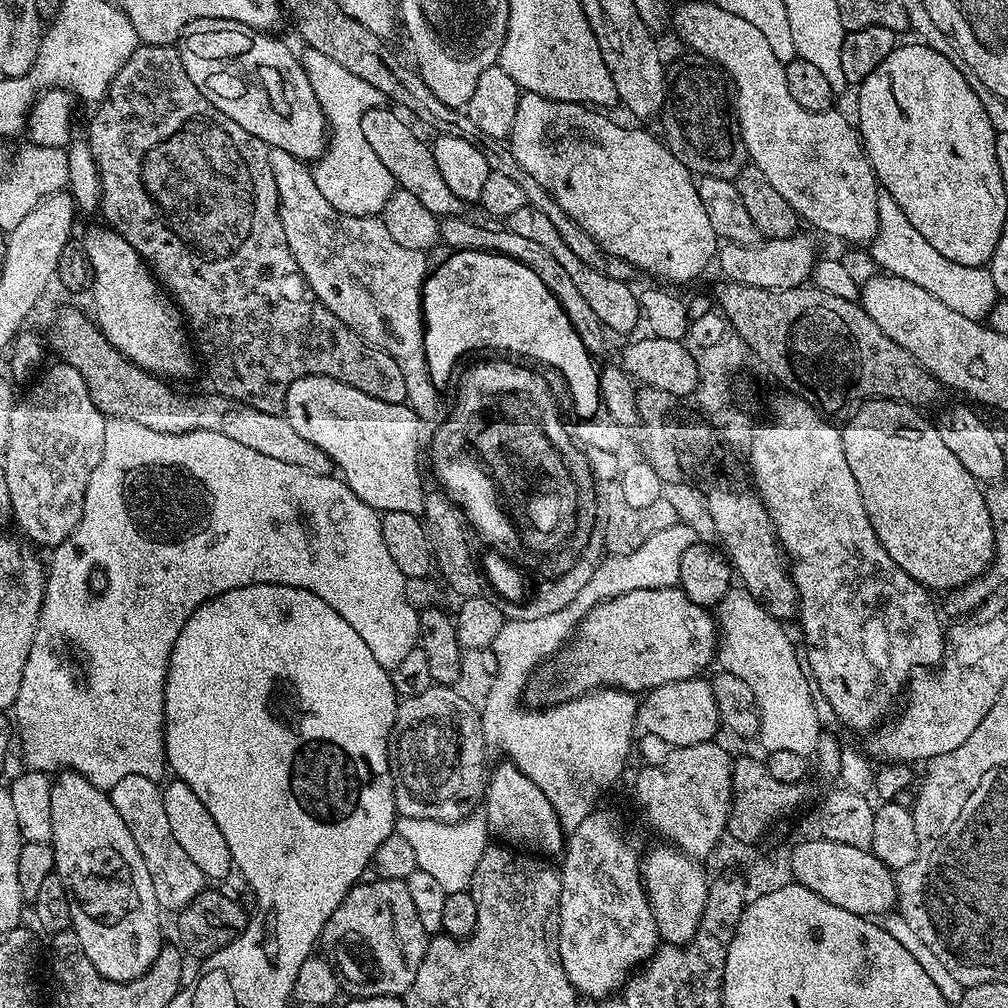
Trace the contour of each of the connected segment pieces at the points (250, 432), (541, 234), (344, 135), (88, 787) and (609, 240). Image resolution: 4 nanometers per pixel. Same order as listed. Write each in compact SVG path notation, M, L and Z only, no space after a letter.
M68 308L57 318L56 325L52 328L50 348L60 355L57 357L63 363L82 374L89 396L103 416L113 420L138 422L138 426L158 430L158 434L210 430L210 434L223 434L225 438L231 438L250 450L258 450L258 454L266 454L277 462L290 462L290 466L302 466L302 470L310 470L314 474L333 475L334 465L330 457L318 450L314 442L306 442L306 438L302 438L302 434L298 434L294 426L290 426L287 416L262 414L262 410L254 410L254 406L246 406L246 402L231 400L219 394L179 396L167 379L153 376L127 360L101 334L95 319L85 312Z
M527 203L522 206L522 210L514 210L514 214L506 218L506 226L514 234L519 234L521 238L530 238L533 242L539 242L545 250L550 250L550 254L554 254L554 259L566 269L566 274L570 274L574 286L578 286L582 298L586 298L586 302L593 308L594 314L598 314L598 318L609 333L632 332L636 328L636 323L638 325L641 323L640 298L635 291L632 293L633 285L626 280L609 278L606 274L602 274L602 270L594 270L594 266L578 259L570 251L570 246L562 242L562 234L554 230L554 222L550 222L546 214L542 214Z
M305 47L303 51L300 64L306 70L306 78L310 78L310 86L314 86L318 106L330 133L323 156L314 164L312 177L318 191L330 206L334 206L334 210L342 214L380 216L386 206L386 198L390 198L398 185L390 170L382 166L378 154L370 150L370 142L366 142L362 134L362 114L371 108L381 107L386 99L365 79L350 74L349 70L318 50Z
M71 770L61 771L56 778L50 790L51 845L54 872L60 876L69 898L71 931L75 932L86 958L94 962L94 970L98 970L102 978L130 982L150 970L162 947L162 909L158 898L154 898L154 882L150 882L146 858L142 858L142 850L138 850L130 830L126 830L126 822L122 822L118 810L114 810L114 802L105 789L94 786L82 774Z
M524 92L518 102L518 114L514 114L514 126L508 135L507 143L511 147L514 158L518 158L518 166L522 166L522 170L526 170L526 174L533 176L554 197L558 206L562 206L565 214L572 217L578 226L582 226L582 230L586 230L586 234L590 234L590 238L598 241L604 251L630 262L641 273L649 272L652 276L661 276L664 280L673 280L676 284L684 284L687 280L702 275L711 260L713 263L718 252L718 237L714 226L710 226L710 218L706 218L706 206L702 206L702 198L698 198L697 181L694 179L693 173L689 172L686 166L682 166L682 162L678 162L678 158L674 158L674 154L670 154L663 139L656 137L655 140L650 133L643 132L640 128L627 128L626 125L611 120L608 114L587 104L558 102L546 98L542 94Z

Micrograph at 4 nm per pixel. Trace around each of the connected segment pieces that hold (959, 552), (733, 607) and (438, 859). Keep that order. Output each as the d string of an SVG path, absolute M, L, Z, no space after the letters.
M868 400L854 413L849 416L843 425L844 449L846 450L846 462L850 466L850 474L854 474L854 482L858 482L858 494L862 494L862 506L866 506L866 514L870 518L870 526L874 526L874 534L878 534L878 542L914 578L926 589L936 594L947 594L953 588L961 588L962 585L970 583L971 580L980 580L992 566L992 557L996 554L996 543L994 542L994 526L990 522L990 510L986 510L985 489L981 481L976 480L958 462L957 456L946 447L946 442L942 442L942 434L935 423L932 424L923 416L923 411L917 410L911 404L901 404L898 400Z
M732 586L715 606L714 615L718 625L719 667L734 674L734 678L742 678L742 682L754 690L760 711L758 744L764 747L765 753L790 750L811 757L817 751L822 735L820 716L816 713L817 697L801 653L798 648L796 653L784 629L787 627L774 619L743 586Z
M473 814L458 822L438 822L400 816L394 829L395 835L406 838L414 849L416 867L426 870L426 874L442 885L447 892L466 892L472 887L474 870L478 870L478 862L482 854L490 846L488 821L483 815Z

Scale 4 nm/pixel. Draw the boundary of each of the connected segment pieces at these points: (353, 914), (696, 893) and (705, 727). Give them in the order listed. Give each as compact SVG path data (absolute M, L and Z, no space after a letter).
M378 879L372 885L360 884L348 891L338 910L330 914L318 944L357 997L403 997L418 978L418 966L422 966L429 939L429 932L414 911L408 881Z
M660 842L657 848L652 848L642 856L642 879L644 891L648 893L650 910L654 914L656 929L660 931L660 938L666 944L689 944L694 938L694 930L698 930L698 922L702 922L702 910L706 910L708 885L710 876L704 873L704 868L699 859L693 858L673 848L667 842Z
M707 679L679 680L666 682L652 689L639 701L636 709L636 727L641 733L653 736L668 744L669 749L685 748L709 743L722 725L718 714L718 702L714 700L714 690Z

